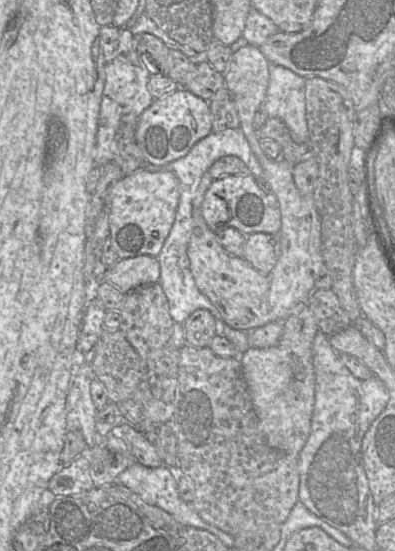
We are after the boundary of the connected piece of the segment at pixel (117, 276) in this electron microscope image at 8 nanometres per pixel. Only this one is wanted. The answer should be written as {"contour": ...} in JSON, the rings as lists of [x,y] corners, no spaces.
{"contour":[[[148,255],[119,259],[108,269],[101,281],[112,284],[125,294],[158,283],[160,278],[158,259]]]}

